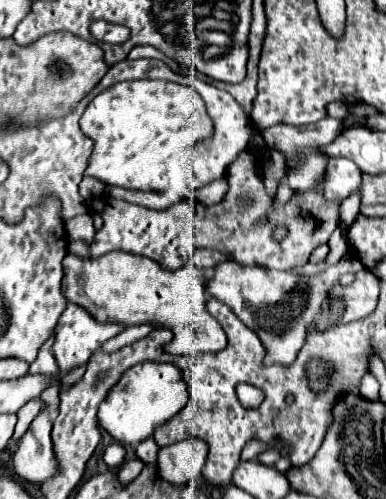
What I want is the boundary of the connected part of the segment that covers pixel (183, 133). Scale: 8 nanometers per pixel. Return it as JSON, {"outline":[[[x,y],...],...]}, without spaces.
{"outline":[[[121,81],[99,93],[81,117],[81,131],[95,141],[93,155],[85,175],[91,175],[105,185],[119,185],[139,191],[165,191],[169,187],[165,161],[179,149],[187,149],[211,135],[211,119],[195,89],[169,81]]]}

